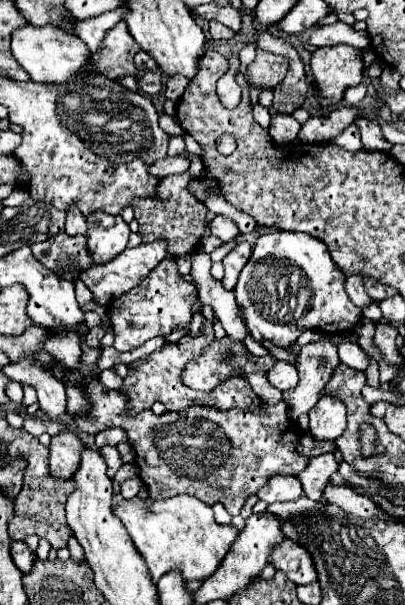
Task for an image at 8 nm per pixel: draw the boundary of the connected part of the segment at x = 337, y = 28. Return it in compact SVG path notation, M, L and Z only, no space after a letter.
M335 22L329 26L313 28L309 34L309 40L307 40L309 48L325 48L336 44L348 44L363 50L369 46L369 36L367 36L367 32L353 30L349 24Z

